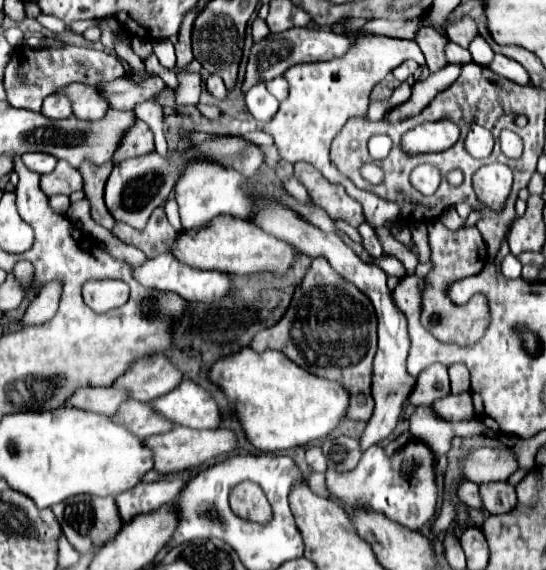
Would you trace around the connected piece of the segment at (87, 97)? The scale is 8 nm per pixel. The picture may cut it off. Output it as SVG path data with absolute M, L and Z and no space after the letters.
M67 84L67 98L71 100L73 116L81 120L99 120L107 112L107 104L95 86Z

